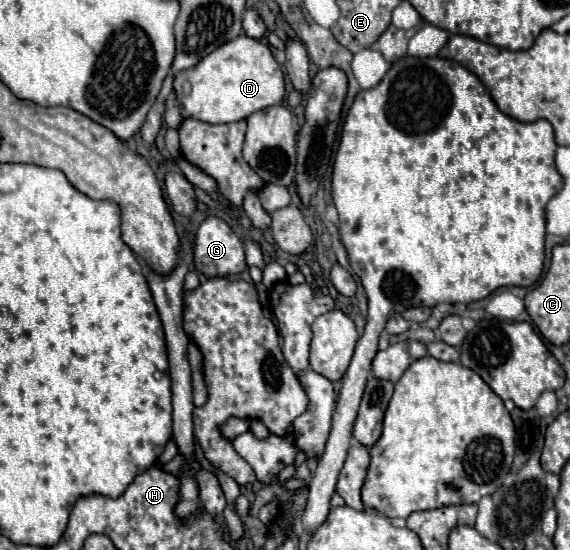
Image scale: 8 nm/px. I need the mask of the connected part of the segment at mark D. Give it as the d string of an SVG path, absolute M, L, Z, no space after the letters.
M240 34L204 56L194 68L174 76L174 92L182 106L184 118L196 118L208 124L228 124L248 118L256 110L280 104L286 96L284 74L274 60L268 44Z

